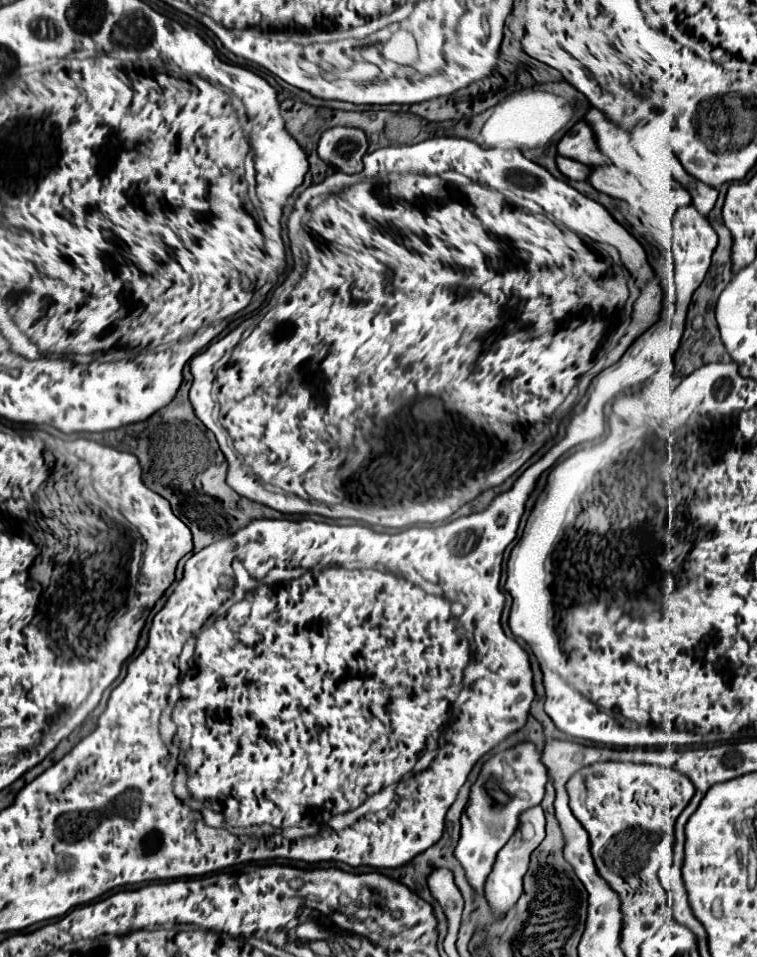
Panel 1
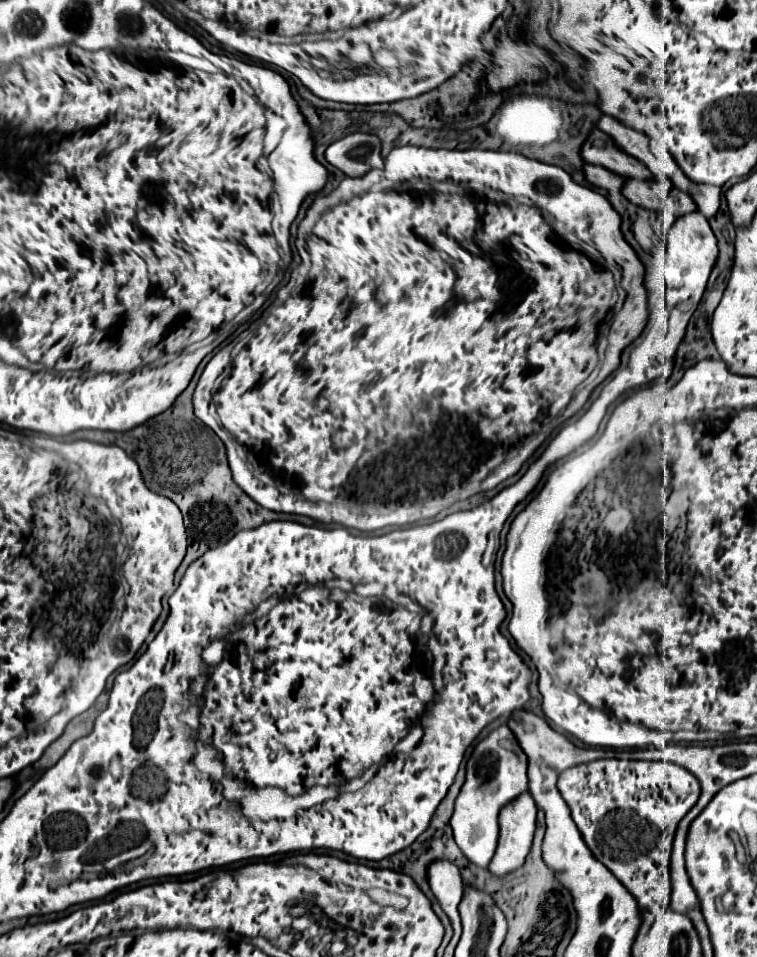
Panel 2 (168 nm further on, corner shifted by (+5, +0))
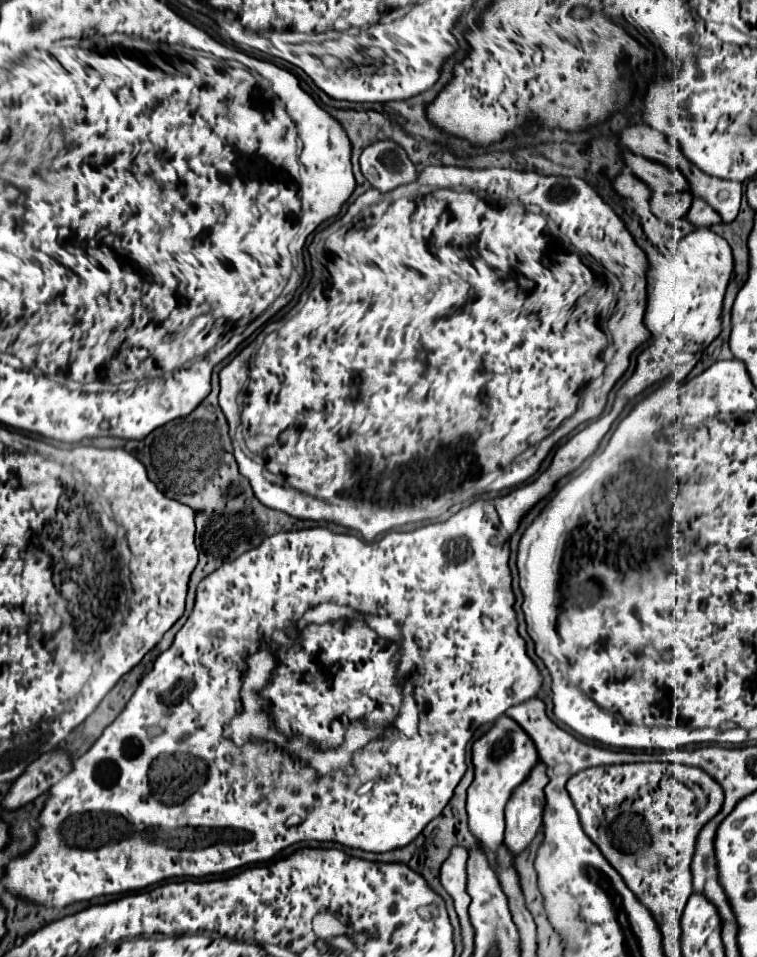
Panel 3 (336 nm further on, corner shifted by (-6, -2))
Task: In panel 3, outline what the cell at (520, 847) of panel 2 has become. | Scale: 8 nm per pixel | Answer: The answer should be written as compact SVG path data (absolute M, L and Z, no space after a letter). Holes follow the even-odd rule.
M539 762L535 772L525 780L525 786L517 788L517 794L509 798L509 806L505 806L505 846L513 858L517 858L535 838L543 824L543 808L545 794L543 788L547 784L545 764Z

